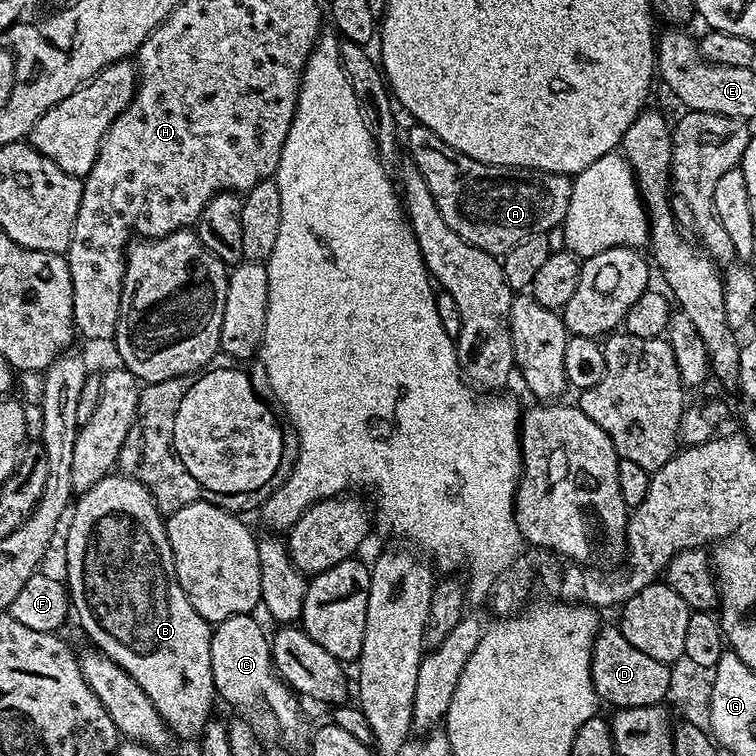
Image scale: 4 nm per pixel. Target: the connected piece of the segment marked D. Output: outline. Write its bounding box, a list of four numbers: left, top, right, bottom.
[592,627,670,709]

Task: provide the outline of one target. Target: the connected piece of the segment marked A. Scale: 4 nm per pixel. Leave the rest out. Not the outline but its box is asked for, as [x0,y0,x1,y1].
[406,123,572,258]

